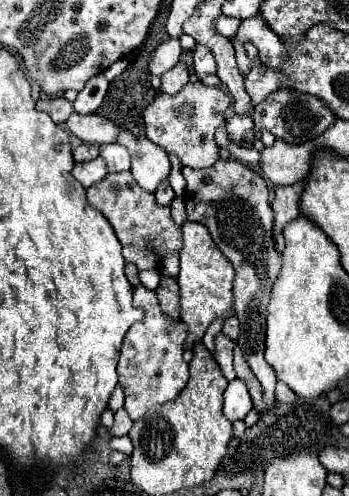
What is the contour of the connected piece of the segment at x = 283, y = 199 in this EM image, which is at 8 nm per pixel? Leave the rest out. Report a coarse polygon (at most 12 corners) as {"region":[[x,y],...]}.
{"region":[[303,180],[275,186],[273,236],[285,248],[285,224],[299,216]]}

